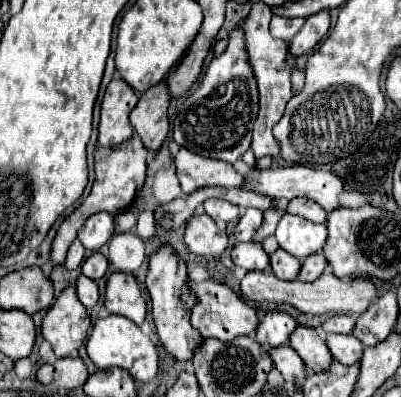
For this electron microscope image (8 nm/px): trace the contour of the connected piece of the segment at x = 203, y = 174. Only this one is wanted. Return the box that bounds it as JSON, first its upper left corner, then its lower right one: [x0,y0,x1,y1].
[174,147,244,193]

